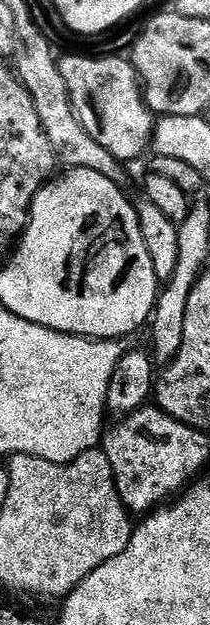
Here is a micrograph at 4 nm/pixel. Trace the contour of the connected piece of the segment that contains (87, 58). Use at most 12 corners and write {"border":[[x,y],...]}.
{"border":[[61,55],[77,119],[121,163],[155,116],[117,55]]}

